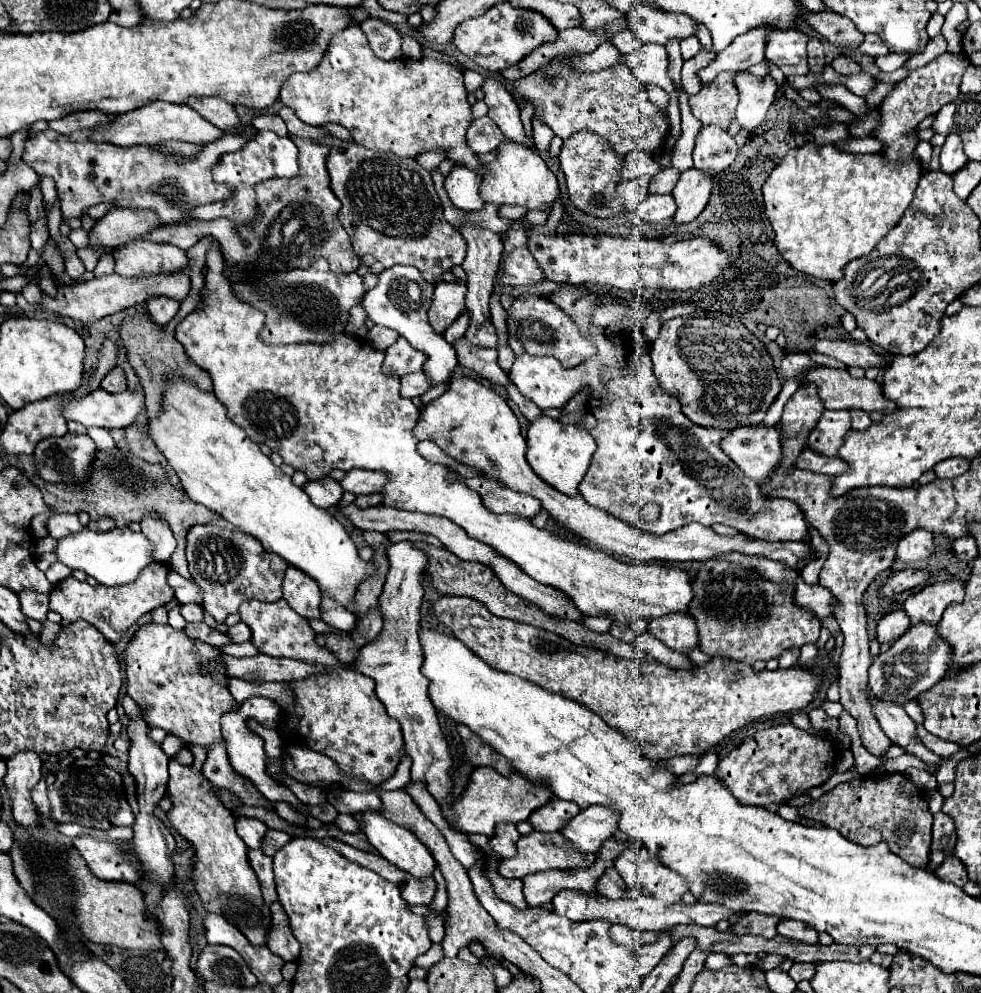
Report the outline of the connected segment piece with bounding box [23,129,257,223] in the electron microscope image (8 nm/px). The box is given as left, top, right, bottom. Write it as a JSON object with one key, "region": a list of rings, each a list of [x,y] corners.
{"region":[[[47,129],[41,133],[33,133],[27,139],[25,151],[23,151],[23,161],[27,165],[31,165],[39,177],[49,175],[55,179],[57,193],[61,199],[63,219],[81,217],[87,207],[97,205],[97,203],[115,203],[117,207],[129,207],[129,209],[153,209],[159,213],[159,217],[163,217],[163,223],[179,223],[179,221],[185,221],[183,211],[187,211],[189,207],[201,205],[201,203],[223,201],[223,199],[231,197],[231,191],[227,187],[221,187],[213,181],[211,167],[217,163],[217,159],[223,153],[241,151],[243,145],[255,137],[255,133],[257,133],[255,129],[251,129],[251,135],[249,133],[247,135],[225,133],[217,141],[211,141],[209,145],[205,145],[201,153],[183,161],[181,157],[175,157],[175,155],[161,155],[157,149],[147,147],[147,145],[121,147],[121,145],[113,145],[113,143],[97,143],[89,137],[87,129],[83,133],[73,133],[73,135],[61,135],[61,133],[55,133],[53,129]]]}

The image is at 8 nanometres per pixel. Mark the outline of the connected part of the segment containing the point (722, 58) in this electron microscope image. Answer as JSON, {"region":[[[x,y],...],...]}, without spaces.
{"region":[[[769,25],[753,27],[751,31],[739,35],[727,49],[717,53],[717,59],[699,71],[701,83],[713,81],[721,71],[745,71],[747,67],[761,63],[765,59],[767,35],[773,31]]]}

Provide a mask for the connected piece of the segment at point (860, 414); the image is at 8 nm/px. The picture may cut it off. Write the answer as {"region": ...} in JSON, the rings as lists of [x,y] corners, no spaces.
{"region":[[[851,409],[851,419],[853,419],[853,427],[855,429],[867,429],[871,425],[871,419],[865,411],[855,411]]]}

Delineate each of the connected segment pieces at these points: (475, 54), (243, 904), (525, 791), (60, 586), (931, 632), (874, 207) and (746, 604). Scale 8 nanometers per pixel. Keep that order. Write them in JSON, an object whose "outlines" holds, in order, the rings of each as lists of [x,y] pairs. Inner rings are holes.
{"outlines":[[[[507,1],[507,3],[491,7],[481,17],[465,19],[463,23],[459,23],[455,29],[455,35],[453,35],[453,43],[461,53],[471,57],[477,65],[481,65],[493,73],[499,73],[509,65],[517,65],[519,59],[523,59],[527,53],[531,53],[531,49],[539,47],[541,43],[553,41],[555,37],[557,37],[557,29],[553,25],[549,25],[549,21],[545,17],[541,17],[541,13],[515,9]]],[[[171,759],[169,775],[171,777],[167,789],[173,799],[169,821],[195,847],[197,863],[193,881],[203,907],[233,921],[237,929],[251,941],[251,945],[267,945],[267,935],[271,931],[271,911],[263,901],[259,881],[247,861],[247,845],[235,833],[235,817],[227,807],[221,805],[209,781],[197,775],[191,767],[183,767],[175,759]]],[[[477,767],[469,779],[469,785],[461,793],[461,797],[451,803],[451,811],[453,811],[451,821],[461,833],[467,833],[467,835],[479,833],[479,835],[493,837],[497,825],[505,825],[505,823],[517,825],[521,821],[527,821],[529,815],[541,805],[545,805],[551,797],[553,793],[547,791],[547,787],[533,785],[521,773],[503,777],[491,767]]],[[[153,563],[149,565],[149,569],[143,569],[139,581],[133,581],[131,585],[123,585],[123,587],[105,587],[105,585],[97,585],[91,587],[89,583],[77,581],[73,577],[63,579],[61,583],[57,583],[51,591],[51,611],[59,613],[63,619],[67,621],[77,621],[83,619],[91,625],[95,625],[111,643],[119,643],[125,635],[125,631],[137,623],[137,619],[149,611],[153,611],[155,607],[167,605],[175,595],[173,589],[167,585],[167,565],[165,563]]],[[[919,621],[887,651],[875,657],[869,667],[869,687],[875,695],[883,697],[885,701],[895,701],[903,705],[903,701],[917,699],[919,693],[937,685],[947,675],[947,669],[951,667],[951,657],[953,649],[943,637],[939,637],[939,625]]],[[[813,145],[789,149],[783,161],[763,183],[763,201],[767,217],[775,231],[775,245],[797,271],[807,275],[837,281],[841,279],[845,263],[863,257],[899,223],[903,211],[909,207],[917,183],[921,179],[921,161],[911,157],[909,163],[897,163],[881,153],[847,153],[837,145]]],[[[709,559],[699,569],[693,585],[695,601],[691,601],[691,617],[699,629],[699,647],[711,657],[729,657],[753,665],[759,659],[777,659],[787,649],[801,649],[819,639],[819,621],[813,613],[789,601],[791,587],[771,585],[771,581],[765,581],[753,569]]]]}

